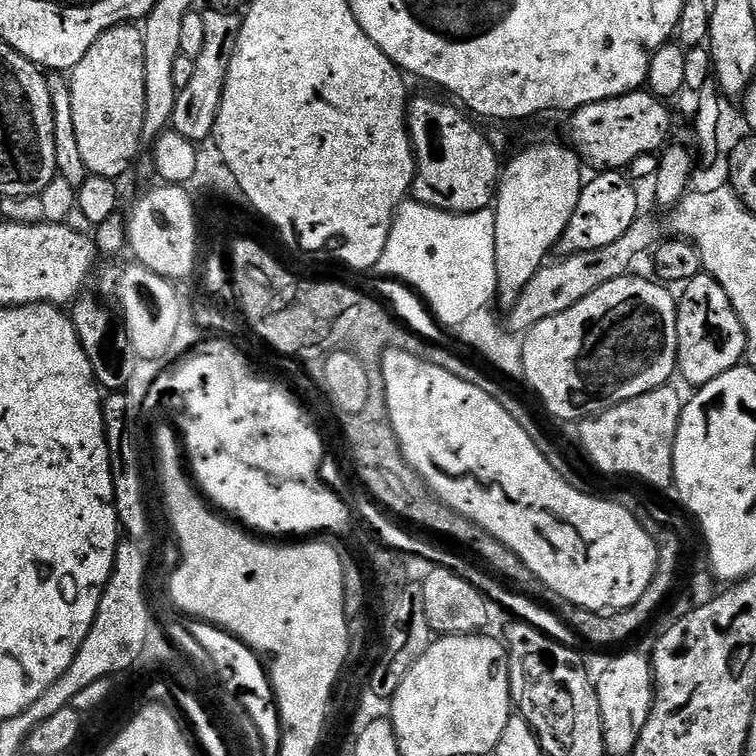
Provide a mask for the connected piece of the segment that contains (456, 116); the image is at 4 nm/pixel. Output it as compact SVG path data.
M428 96L417 100L415 97L409 103L408 136L416 156L416 176L412 179L410 196L419 204L443 212L477 212L493 203L502 176L502 160L496 157L497 149L491 139L480 133L477 121L452 104Z

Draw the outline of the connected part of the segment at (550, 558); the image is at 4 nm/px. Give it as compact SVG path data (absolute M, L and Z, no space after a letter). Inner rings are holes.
M389 348L381 355L378 376L384 382L388 422L410 467L447 508L470 518L514 550L537 580L554 590L565 604L607 614L634 606L646 594L646 586L650 586L660 566L660 550L651 534L615 499L599 500L580 488L572 488L569 477L550 466L533 438L486 390L478 390L478 386L450 374L450 370L442 370L442 366L434 366L402 348Z

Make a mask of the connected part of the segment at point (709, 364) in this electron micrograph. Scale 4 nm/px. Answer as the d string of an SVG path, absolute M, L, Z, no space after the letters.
M696 276L683 285L682 291L684 293L679 293L676 305L678 376L692 384L691 386L703 386L726 374L726 370L741 367L748 351L746 330L730 298L726 298L726 290L722 290L722 286L713 276Z

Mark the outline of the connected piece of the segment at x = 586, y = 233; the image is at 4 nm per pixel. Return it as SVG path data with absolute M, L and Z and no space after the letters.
M604 170L585 183L584 189L580 191L578 206L574 206L570 226L566 226L558 245L561 257L573 256L586 250L602 250L602 246L618 242L618 238L622 238L622 234L634 226L636 217L642 212L640 196L624 175L620 170Z

